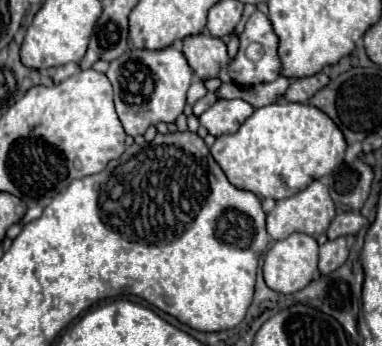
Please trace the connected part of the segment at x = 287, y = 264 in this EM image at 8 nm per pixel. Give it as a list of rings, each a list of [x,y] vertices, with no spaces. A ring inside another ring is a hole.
[[[290,234],[288,238],[274,242],[266,252],[264,266],[262,266],[266,286],[280,294],[294,294],[306,288],[316,270],[318,270],[318,244],[308,234]]]

